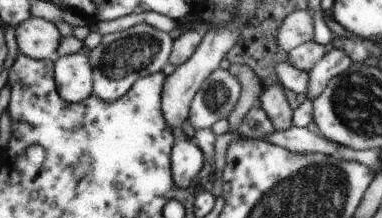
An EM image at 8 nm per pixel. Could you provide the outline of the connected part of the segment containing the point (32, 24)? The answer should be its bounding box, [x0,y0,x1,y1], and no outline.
[16,17,61,62]

